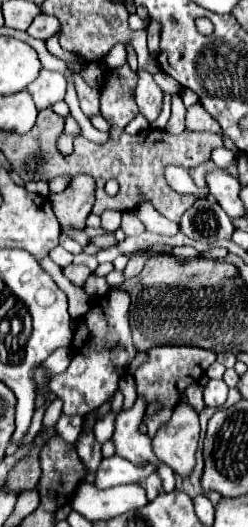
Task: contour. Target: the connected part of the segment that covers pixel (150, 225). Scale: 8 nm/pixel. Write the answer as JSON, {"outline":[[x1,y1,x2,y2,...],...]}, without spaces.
{"outline":[[142,203,136,209,136,217,152,233,160,233,160,235,176,235,178,233,178,225,172,221,166,221,166,217,162,217,162,215,158,215,158,211,154,211,150,207,150,203]]}

